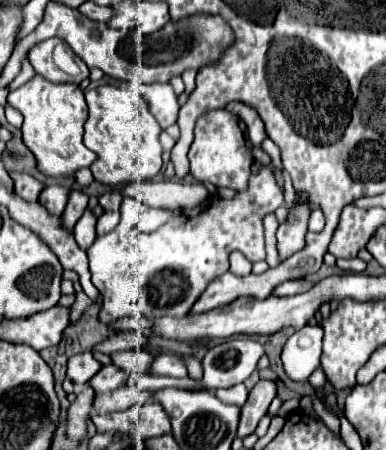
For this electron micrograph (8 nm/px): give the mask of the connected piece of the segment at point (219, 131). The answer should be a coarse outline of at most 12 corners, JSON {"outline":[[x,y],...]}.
{"outline":[[197,119],[191,175],[245,189],[253,157],[241,119]]}

